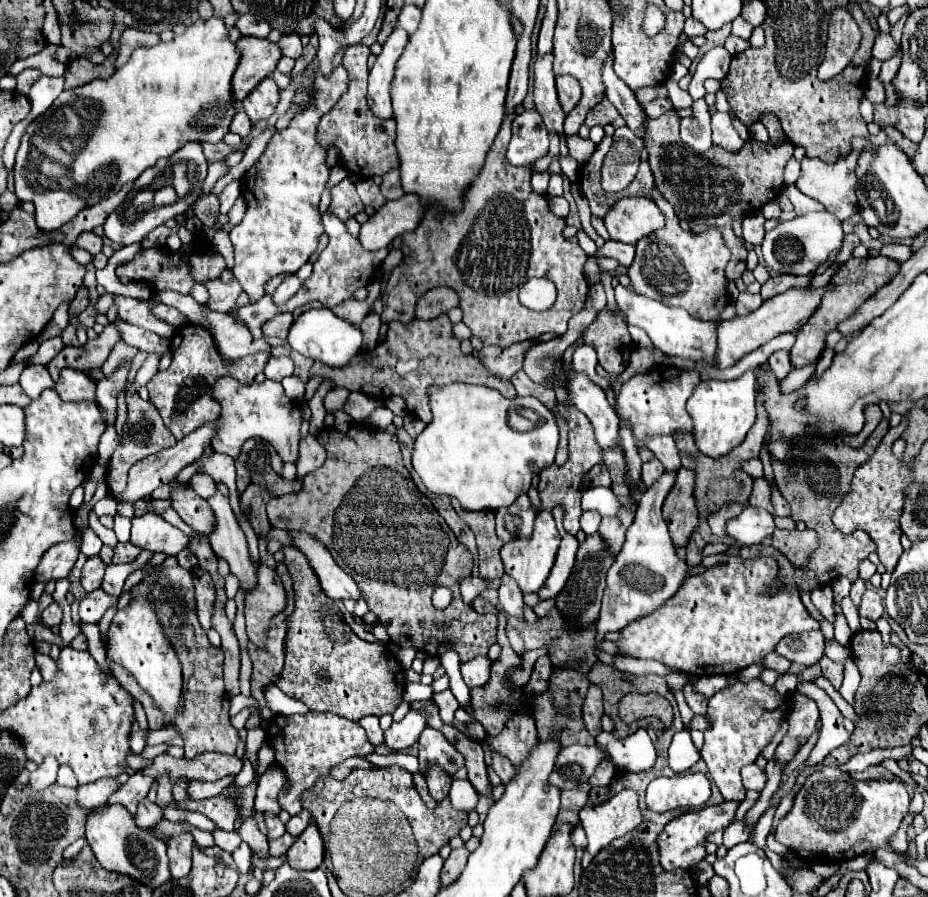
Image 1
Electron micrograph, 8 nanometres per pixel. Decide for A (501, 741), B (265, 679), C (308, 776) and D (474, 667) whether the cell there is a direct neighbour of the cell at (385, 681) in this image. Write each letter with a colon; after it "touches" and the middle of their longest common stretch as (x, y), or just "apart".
A: apart
B: touches (285, 618)
C: touches (336, 714)
D: apart

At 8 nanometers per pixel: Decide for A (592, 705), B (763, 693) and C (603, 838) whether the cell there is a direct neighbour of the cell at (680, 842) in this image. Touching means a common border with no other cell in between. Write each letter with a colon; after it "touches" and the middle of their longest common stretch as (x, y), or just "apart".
A: apart
B: touches (733, 800)
C: apart

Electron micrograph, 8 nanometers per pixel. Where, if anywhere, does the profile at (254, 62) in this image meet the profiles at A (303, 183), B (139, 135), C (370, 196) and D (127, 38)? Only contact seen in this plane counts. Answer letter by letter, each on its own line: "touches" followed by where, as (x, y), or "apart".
A: apart
B: touches (232, 75)
C: apart
D: apart

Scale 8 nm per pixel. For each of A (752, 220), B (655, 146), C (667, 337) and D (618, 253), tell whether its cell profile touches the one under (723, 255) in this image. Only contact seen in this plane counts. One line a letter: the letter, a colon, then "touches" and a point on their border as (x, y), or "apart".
A: apart
B: touches (729, 258)
C: touches (671, 306)
D: touches (634, 256)

